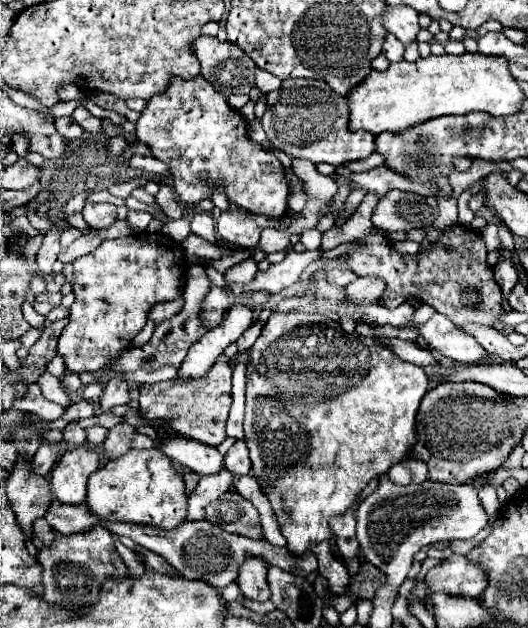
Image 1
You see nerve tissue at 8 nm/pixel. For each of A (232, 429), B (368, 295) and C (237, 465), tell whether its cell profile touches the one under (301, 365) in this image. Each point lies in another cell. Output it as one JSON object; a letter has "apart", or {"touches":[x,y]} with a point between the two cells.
{"A":{"touches":[244,394]},"B":"apart","C":{"touches":[248,455]}}

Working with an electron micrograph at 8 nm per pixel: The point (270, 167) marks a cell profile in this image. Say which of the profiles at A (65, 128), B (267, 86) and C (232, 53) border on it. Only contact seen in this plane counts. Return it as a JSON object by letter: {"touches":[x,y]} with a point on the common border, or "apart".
{"A":"apart","B":"apart","C":{"touches":[212,86]}}

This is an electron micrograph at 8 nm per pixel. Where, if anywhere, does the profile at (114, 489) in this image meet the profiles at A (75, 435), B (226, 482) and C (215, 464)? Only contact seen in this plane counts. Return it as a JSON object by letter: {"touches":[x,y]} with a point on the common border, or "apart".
{"A":"apart","B":{"touches":[186,508]},"C":{"touches":[166,455]}}

